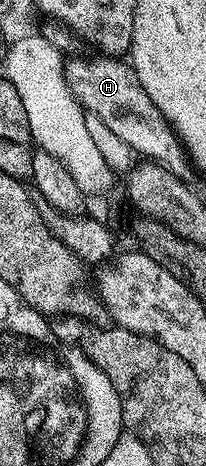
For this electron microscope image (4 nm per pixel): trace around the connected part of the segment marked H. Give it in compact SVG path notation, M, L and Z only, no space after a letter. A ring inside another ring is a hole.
M104 55L92 56L77 57L74 61L69 59L64 62L67 87L75 95L77 102L85 108L86 114L103 119L103 124L114 135L119 135L119 139L123 139L123 143L127 143L127 147L131 147L134 154L157 161L176 177L184 178L185 165L187 169L184 146L159 111L159 107L155 107L147 91L143 91L139 79L133 74L132 64Z

